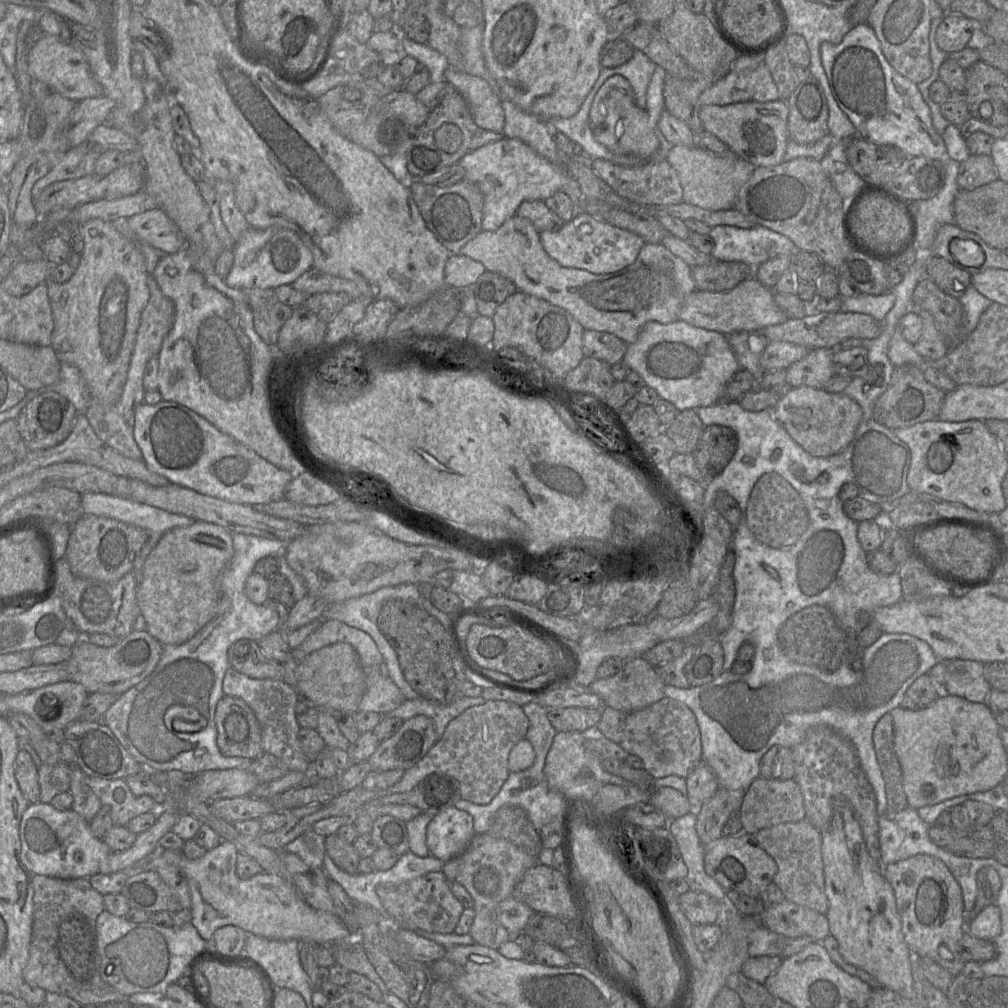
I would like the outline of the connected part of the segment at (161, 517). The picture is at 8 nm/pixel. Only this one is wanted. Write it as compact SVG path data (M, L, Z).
M87 491L81 494L83 514L113 518L146 530L149 535L162 534L176 527L190 526L195 520L185 515L140 503L113 494Z

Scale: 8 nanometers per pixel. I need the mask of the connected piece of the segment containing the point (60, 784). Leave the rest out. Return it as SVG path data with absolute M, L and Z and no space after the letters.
M61 763L58 765L42 765L37 768L40 786L39 802L49 804L59 793L69 791L71 782L71 766Z

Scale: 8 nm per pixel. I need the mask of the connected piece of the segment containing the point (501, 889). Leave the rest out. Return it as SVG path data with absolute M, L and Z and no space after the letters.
M487 833L475 835L461 855L444 862L441 872L448 882L461 884L473 898L475 917L469 934L476 944L497 950L509 940L509 932L497 919L497 907L501 901L512 896L524 873L536 863L538 858L508 840L494 838Z

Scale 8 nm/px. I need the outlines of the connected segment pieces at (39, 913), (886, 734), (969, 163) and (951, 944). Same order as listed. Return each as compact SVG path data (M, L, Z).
M32 875L33 922L29 959L23 969L24 981L47 992L67 996L85 1007L95 1007L108 1002L127 1002L122 995L101 978L96 942L96 920L104 910L103 896L90 884L88 878L60 879L45 875Z
M889 713L876 723L873 734L876 759L885 784L887 809L885 816L892 819L897 812L909 807L902 786L902 772L894 750L893 720Z
M970 155L960 163L957 184L960 190L971 191L998 179L991 155Z
M918 854L881 867L881 874L891 885L902 933L912 953L937 962L953 976L960 975L966 963L961 939L966 930L966 914L961 887L940 859Z

